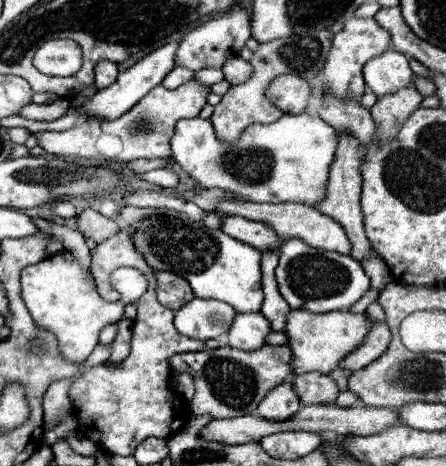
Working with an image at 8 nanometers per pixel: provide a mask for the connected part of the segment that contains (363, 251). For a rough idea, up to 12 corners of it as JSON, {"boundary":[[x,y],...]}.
{"boundary":[[339,134],[325,198],[317,210],[337,220],[351,256],[379,256],[365,236],[359,140]]}

